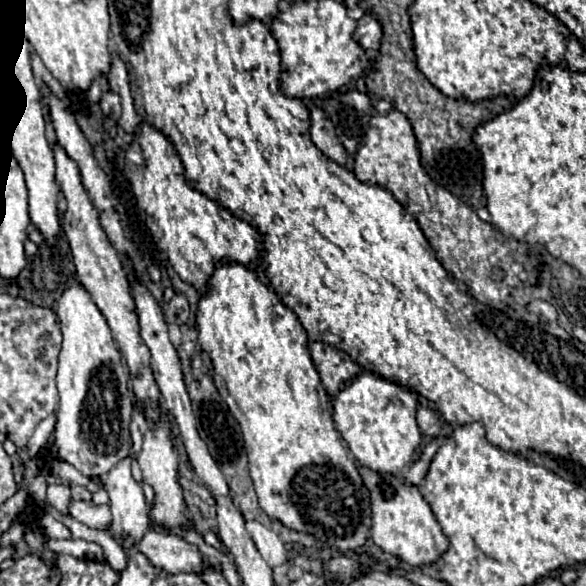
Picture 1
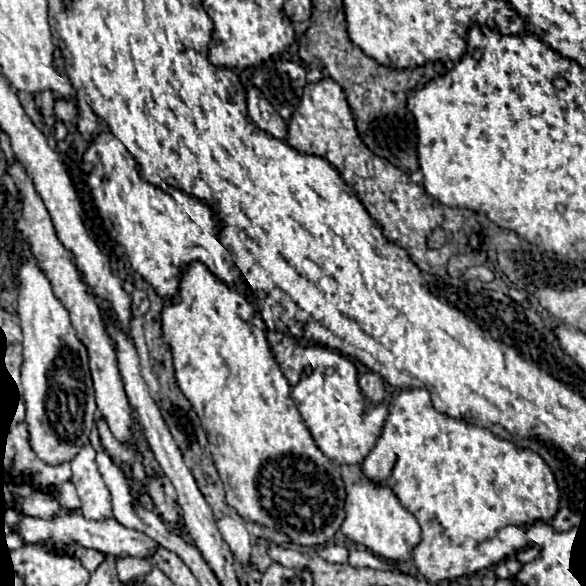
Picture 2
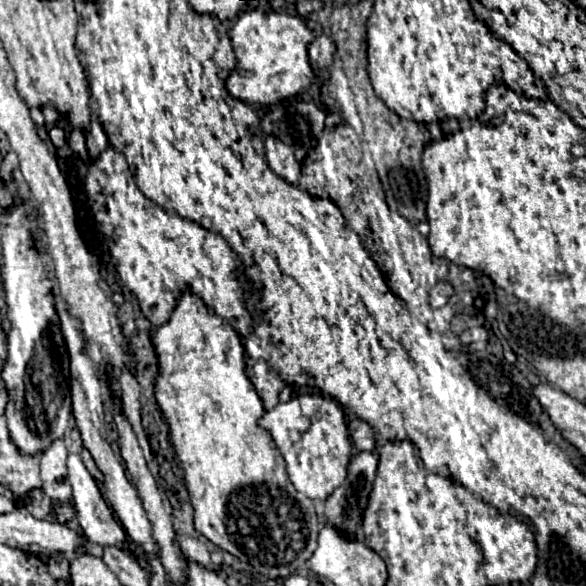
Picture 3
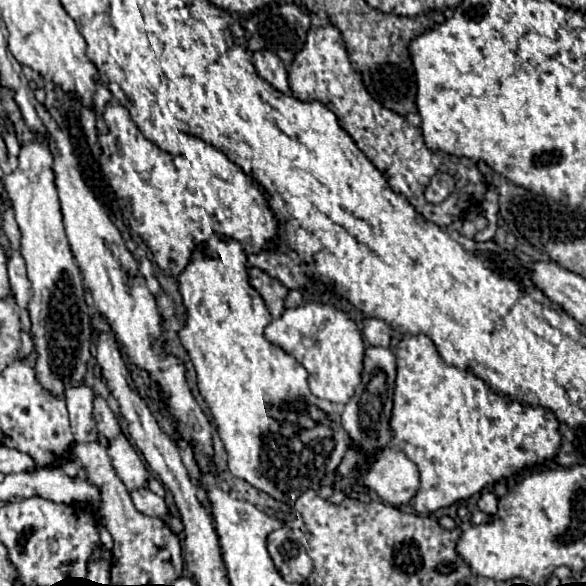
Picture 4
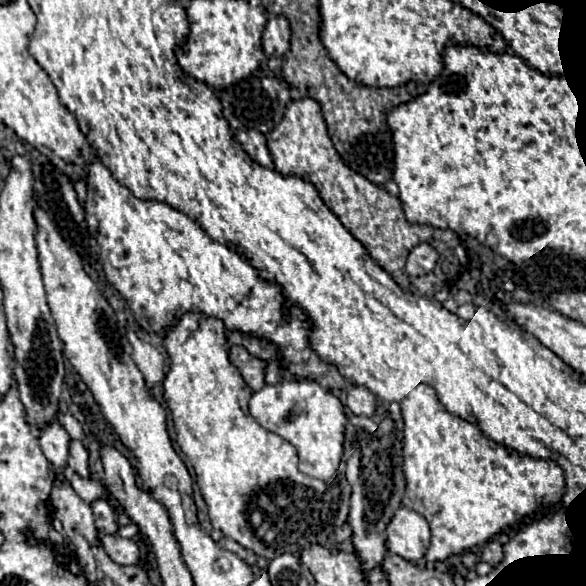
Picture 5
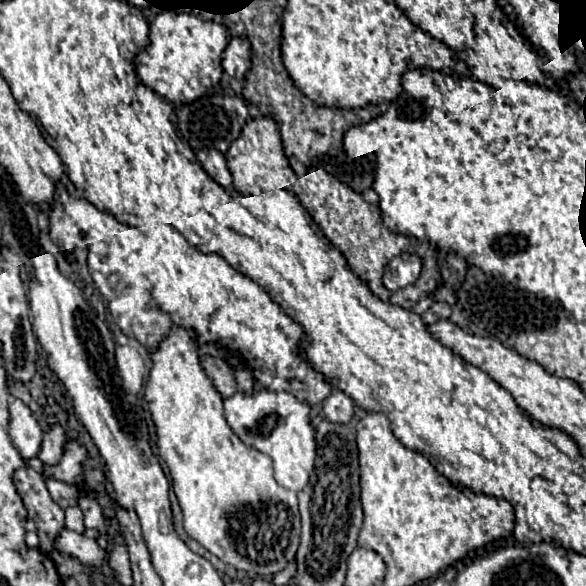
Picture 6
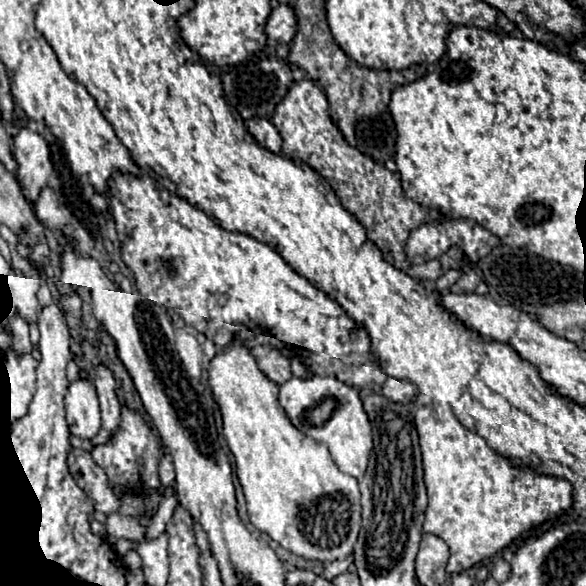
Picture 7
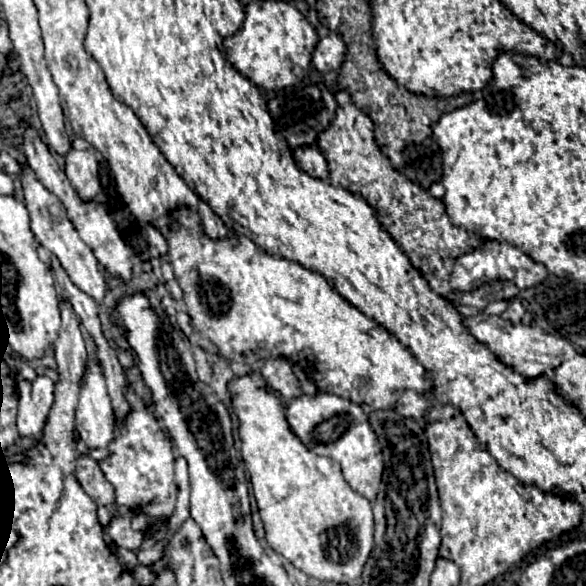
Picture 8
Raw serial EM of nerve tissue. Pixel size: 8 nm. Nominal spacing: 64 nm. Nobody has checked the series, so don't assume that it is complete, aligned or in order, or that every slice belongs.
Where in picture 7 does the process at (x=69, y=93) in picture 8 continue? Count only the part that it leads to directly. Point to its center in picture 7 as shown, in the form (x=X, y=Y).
(x=37, y=84)

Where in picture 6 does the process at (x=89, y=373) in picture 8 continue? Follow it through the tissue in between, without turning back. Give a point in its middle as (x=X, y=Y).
(x=25, y=428)

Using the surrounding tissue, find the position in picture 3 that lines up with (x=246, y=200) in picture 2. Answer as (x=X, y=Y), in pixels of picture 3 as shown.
(x=254, y=239)

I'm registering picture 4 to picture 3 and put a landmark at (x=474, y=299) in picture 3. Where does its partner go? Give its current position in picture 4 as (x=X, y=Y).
(x=475, y=188)

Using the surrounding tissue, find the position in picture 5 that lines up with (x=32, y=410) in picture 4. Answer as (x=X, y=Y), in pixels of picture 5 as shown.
(x=9, y=463)

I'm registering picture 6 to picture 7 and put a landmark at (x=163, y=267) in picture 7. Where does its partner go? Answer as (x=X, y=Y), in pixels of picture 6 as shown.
(x=138, y=289)

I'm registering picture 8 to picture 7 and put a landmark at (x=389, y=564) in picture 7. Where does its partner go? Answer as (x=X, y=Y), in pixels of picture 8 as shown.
(x=399, y=582)

